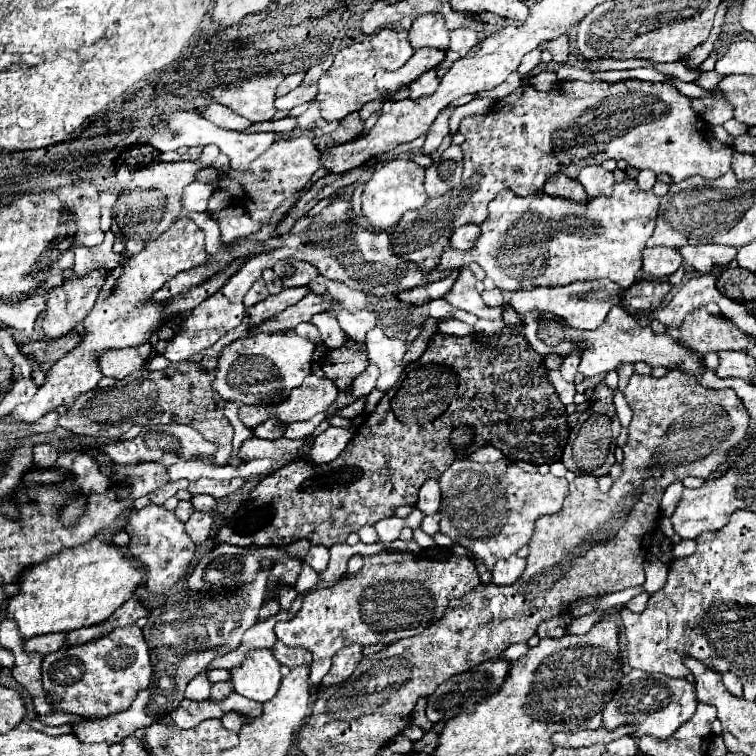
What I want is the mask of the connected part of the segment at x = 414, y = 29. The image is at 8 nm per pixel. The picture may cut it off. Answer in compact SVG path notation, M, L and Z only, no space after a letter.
M439 12L419 14L409 28L409 42L413 48L449 48L449 30L445 18Z

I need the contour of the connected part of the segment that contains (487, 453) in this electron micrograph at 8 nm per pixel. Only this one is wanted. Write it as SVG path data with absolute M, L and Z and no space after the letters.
M485 446L485 448L477 450L477 452L471 456L471 460L479 462L479 464L485 464L485 462L497 462L497 460L501 460L501 458L505 458L505 456L503 456L503 452L497 450L495 446Z

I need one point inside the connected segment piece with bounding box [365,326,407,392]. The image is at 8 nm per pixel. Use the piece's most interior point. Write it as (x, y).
(387, 353)

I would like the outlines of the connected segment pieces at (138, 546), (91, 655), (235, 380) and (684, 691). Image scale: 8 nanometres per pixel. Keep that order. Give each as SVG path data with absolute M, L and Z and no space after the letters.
M145 506L141 510L129 510L129 524L125 526L131 536L129 552L147 568L147 590L163 592L175 586L187 572L189 562L195 554L195 544L185 532L183 522L177 520L175 512L163 506Z
M139 626L115 628L107 636L95 638L81 646L69 646L43 656L43 686L49 698L61 702L61 712L77 714L85 720L103 718L123 712L131 706L137 692L151 682L151 668L147 666L147 642Z
M259 332L255 336L239 338L229 346L225 346L219 356L213 390L217 390L221 398L239 404L273 406L283 398L287 398L287 394L293 388L301 386L305 376L311 374L313 352L315 352L315 342L309 342L309 338L301 338L297 334Z
M631 670L621 680L613 700L607 704L603 712L603 726L611 730L621 724L639 724L633 736L635 740L639 740L641 736L653 736L653 738L665 740L695 714L695 708L697 708L697 698L695 698L693 682L675 680L665 674L649 674L643 670Z

